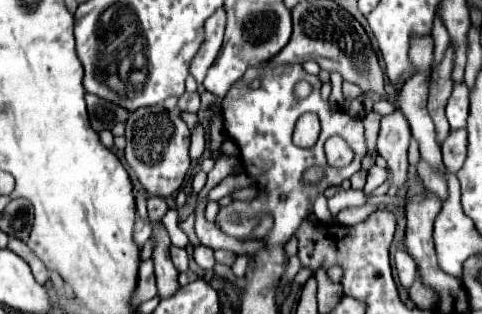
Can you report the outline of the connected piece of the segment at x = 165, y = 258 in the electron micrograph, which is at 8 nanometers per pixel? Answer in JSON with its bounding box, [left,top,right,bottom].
[153,226,181,298]

